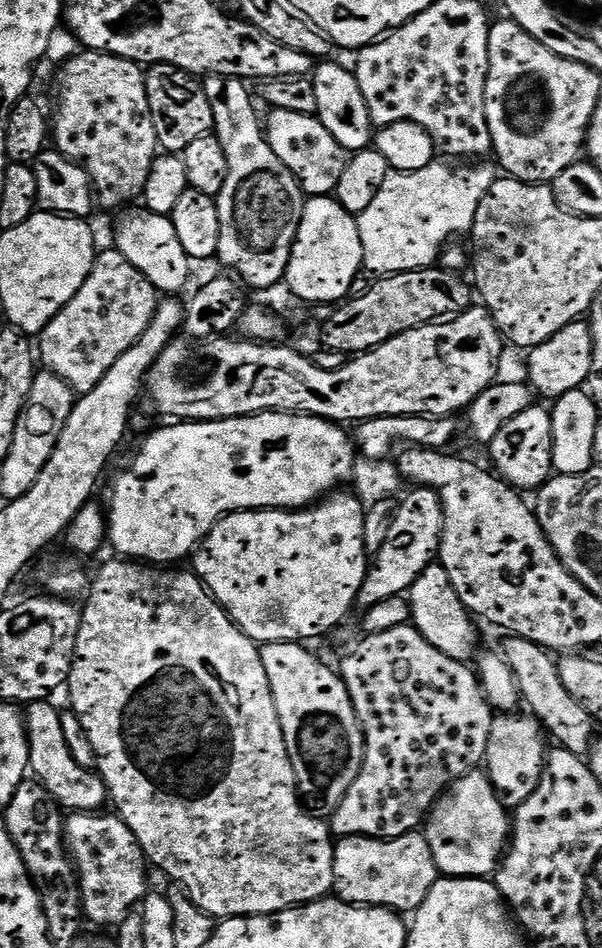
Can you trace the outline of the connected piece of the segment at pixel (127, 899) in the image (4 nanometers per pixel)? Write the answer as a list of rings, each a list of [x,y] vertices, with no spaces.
[[[100,812],[71,813],[64,821],[64,843],[80,878],[84,920],[100,928],[115,929],[148,895],[150,865],[130,826],[126,826],[119,815],[104,815]]]

